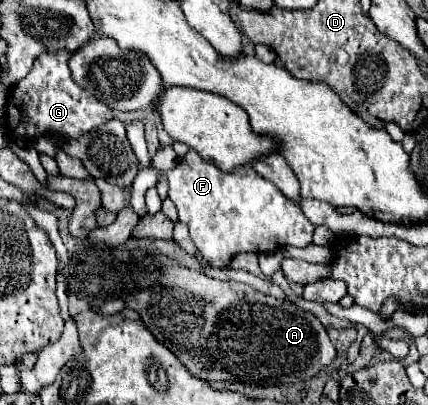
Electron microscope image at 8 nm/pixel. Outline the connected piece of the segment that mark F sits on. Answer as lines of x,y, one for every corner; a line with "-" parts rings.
189,151
177,163
177,167
167,171
165,175
169,181
169,197
179,211
179,221
189,227
189,235
195,247
203,253
207,261
213,263
213,267
225,267
233,255
243,251
265,253
265,251
277,251
287,245
307,247
311,243
315,225
303,215
301,207
291,199
287,199
271,181
259,177
249,165
241,165
225,173
213,163
205,161
197,151

